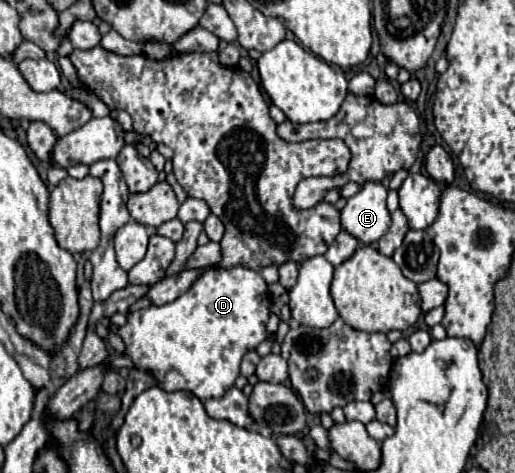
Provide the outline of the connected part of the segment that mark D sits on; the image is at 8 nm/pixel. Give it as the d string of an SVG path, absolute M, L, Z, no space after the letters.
M248 267L232 269L208 269L198 277L198 283L190 287L176 301L166 305L150 305L140 311L130 311L126 315L126 325L118 327L118 335L126 345L126 355L134 361L136 369L150 371L164 391L190 391L198 399L206 401L212 397L222 397L240 373L240 361L244 353L254 351L268 335L266 323L270 317L270 295L262 275Z

